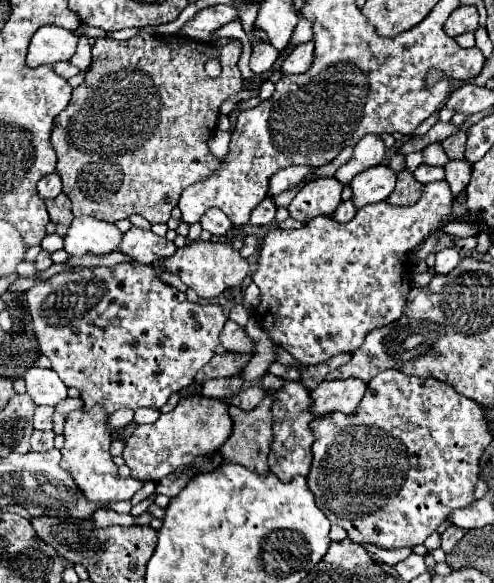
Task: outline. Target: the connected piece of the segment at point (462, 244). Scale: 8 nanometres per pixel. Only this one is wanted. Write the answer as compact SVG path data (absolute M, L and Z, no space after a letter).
M458 236L453 237L453 245L458 249L458 251L471 252L475 249L477 243L477 237L461 238Z

